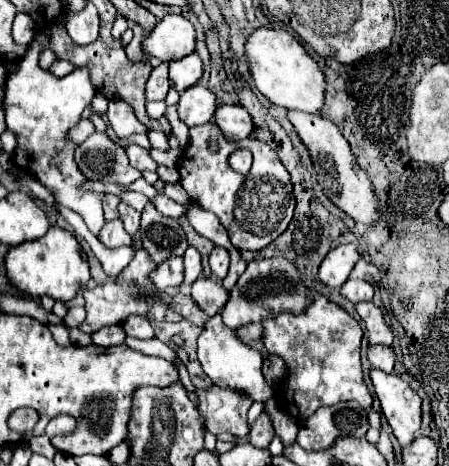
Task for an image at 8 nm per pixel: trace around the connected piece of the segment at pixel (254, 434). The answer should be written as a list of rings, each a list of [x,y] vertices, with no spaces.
[[[263,411],[257,421],[251,425],[251,431],[249,431],[249,443],[253,447],[259,447],[259,449],[267,449],[271,439],[275,437],[275,429],[271,425],[271,419],[269,415]]]

